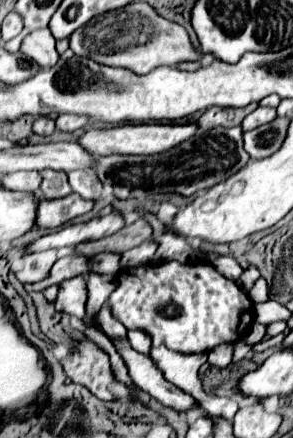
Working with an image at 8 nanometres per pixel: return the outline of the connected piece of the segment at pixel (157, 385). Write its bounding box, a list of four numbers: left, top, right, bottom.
[109,337,195,411]

